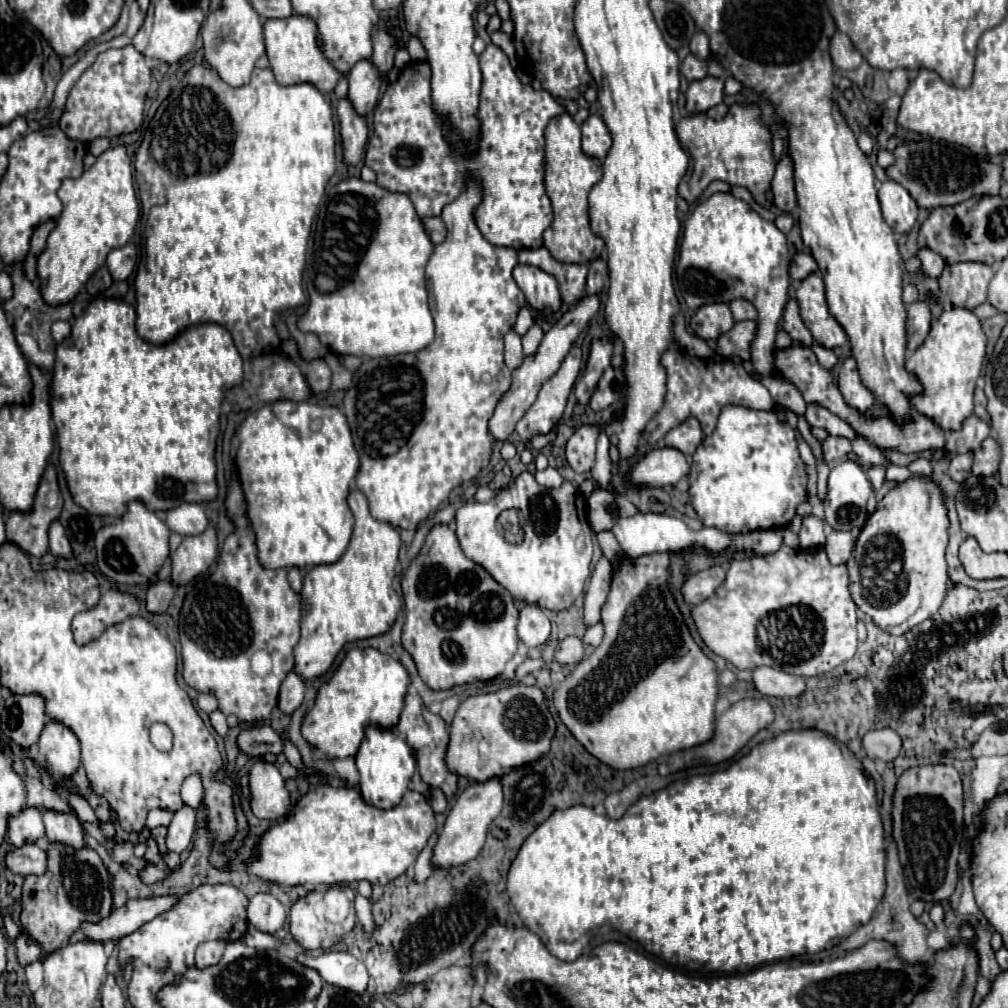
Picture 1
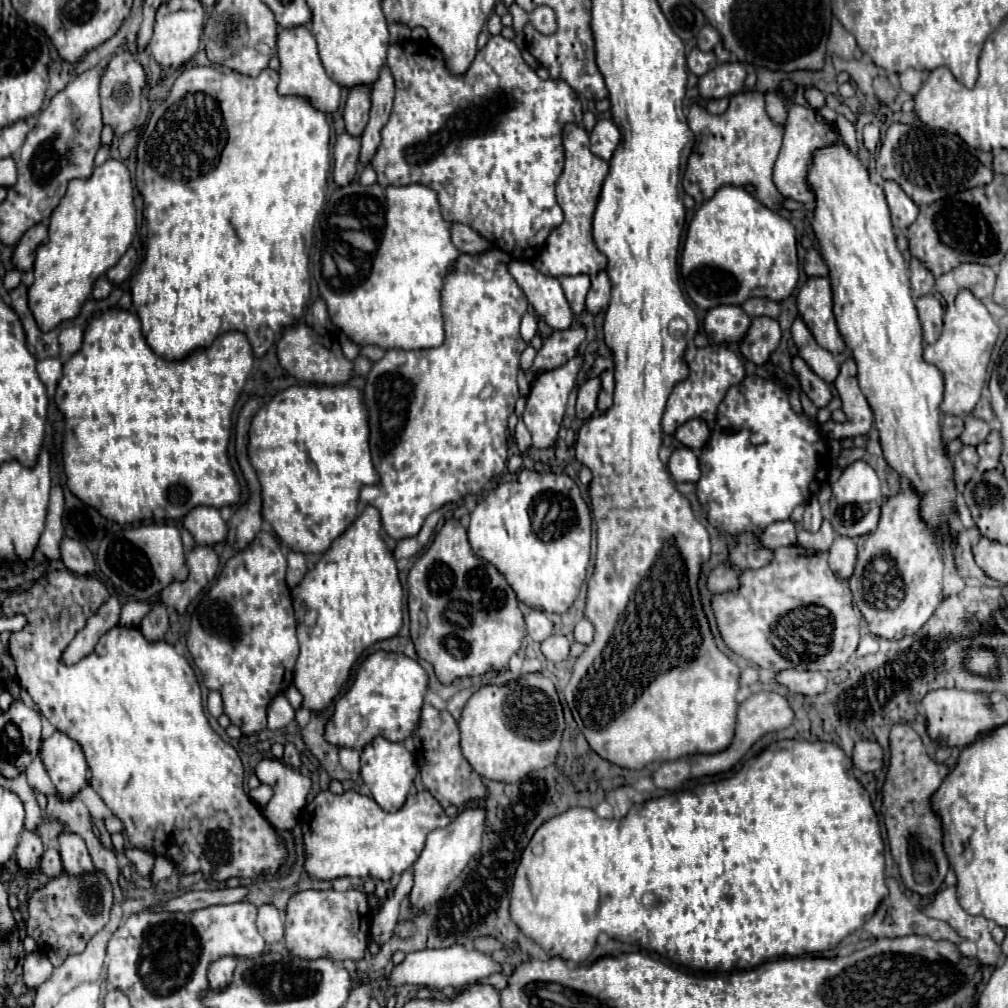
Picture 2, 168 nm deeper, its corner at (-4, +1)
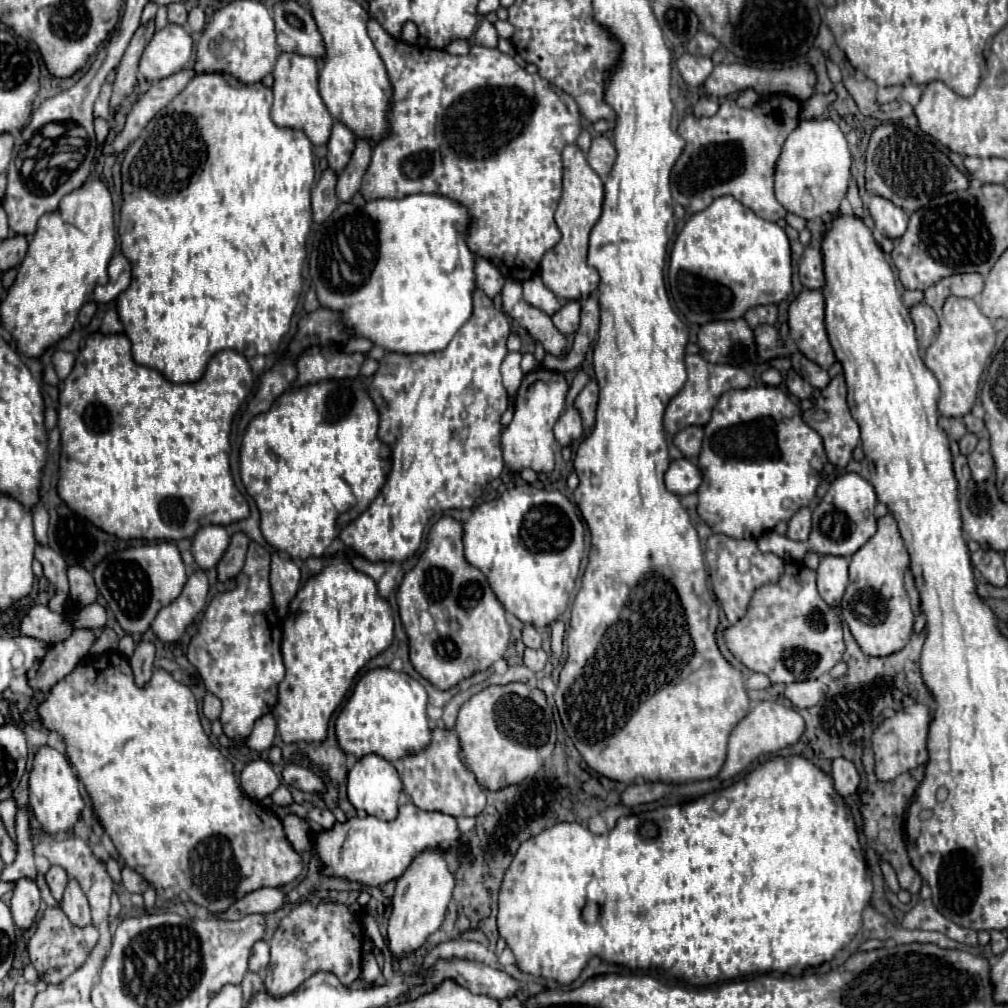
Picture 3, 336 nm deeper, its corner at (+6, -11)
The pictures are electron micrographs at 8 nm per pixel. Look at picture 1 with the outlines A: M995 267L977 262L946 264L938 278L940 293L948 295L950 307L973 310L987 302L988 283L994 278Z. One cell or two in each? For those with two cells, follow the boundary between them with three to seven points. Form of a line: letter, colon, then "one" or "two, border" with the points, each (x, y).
A: one

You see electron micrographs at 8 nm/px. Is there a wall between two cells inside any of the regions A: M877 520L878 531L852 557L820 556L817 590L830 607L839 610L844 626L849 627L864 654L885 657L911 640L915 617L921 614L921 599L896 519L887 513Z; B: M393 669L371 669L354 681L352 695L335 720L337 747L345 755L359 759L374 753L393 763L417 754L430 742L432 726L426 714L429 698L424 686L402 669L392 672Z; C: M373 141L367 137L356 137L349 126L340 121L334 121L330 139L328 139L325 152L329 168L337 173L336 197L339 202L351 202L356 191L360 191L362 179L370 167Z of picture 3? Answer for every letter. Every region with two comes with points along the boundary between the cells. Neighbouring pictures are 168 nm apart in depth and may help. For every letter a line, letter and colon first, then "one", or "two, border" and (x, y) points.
A: two, border (849, 557), (848, 582), (838, 608)
B: one
C: two, border (357, 137), (348, 161), (337, 173)

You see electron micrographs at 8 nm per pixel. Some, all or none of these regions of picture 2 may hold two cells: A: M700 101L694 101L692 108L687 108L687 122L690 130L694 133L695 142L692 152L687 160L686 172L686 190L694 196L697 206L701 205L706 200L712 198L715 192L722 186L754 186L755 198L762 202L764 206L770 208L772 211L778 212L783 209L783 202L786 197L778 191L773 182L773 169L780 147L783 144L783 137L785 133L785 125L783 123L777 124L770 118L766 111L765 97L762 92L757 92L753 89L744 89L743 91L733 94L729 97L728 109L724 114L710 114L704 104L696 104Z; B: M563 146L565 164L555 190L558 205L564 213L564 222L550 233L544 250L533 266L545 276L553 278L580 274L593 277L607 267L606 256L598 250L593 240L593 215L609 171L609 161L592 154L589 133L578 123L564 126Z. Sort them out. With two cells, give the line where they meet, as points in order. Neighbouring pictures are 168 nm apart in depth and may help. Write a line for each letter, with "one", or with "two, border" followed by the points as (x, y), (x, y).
A: one
B: one

